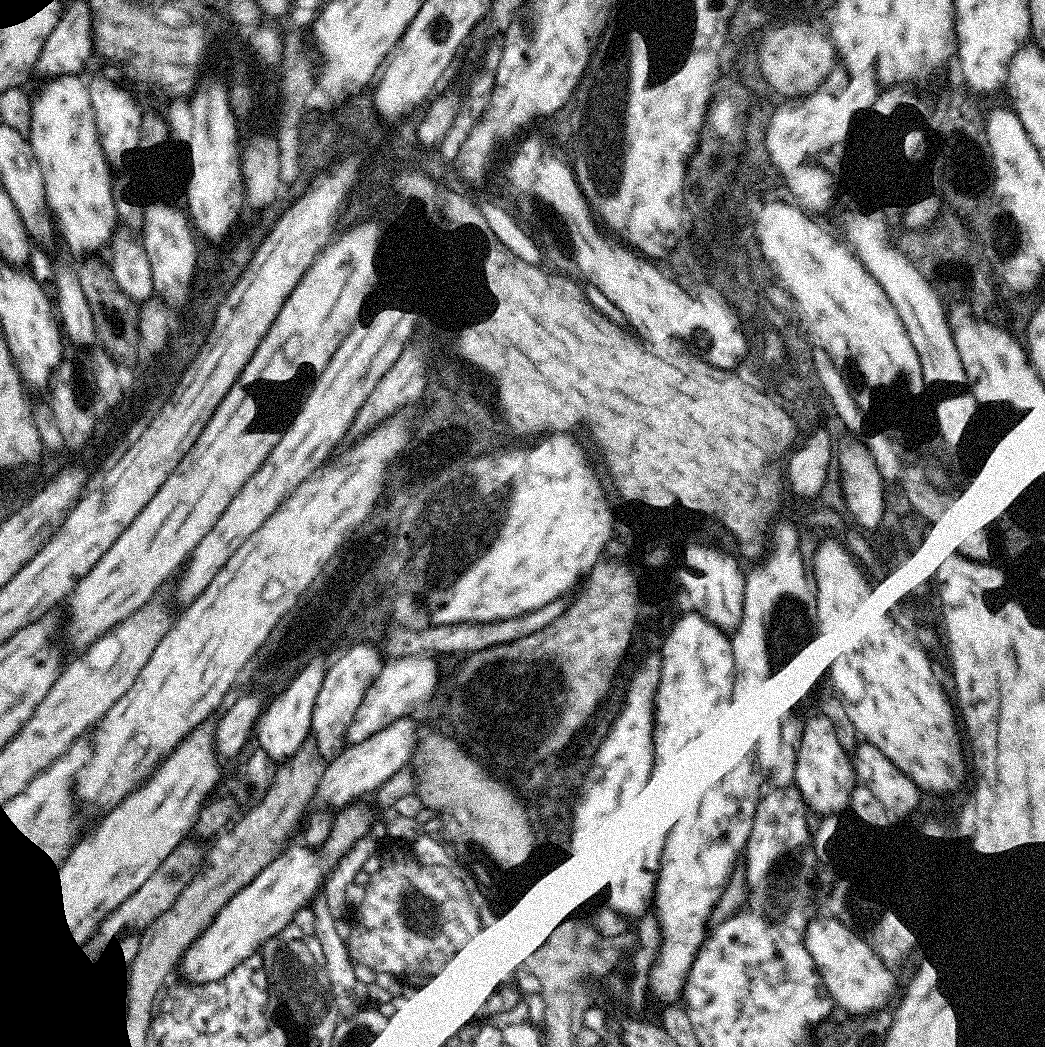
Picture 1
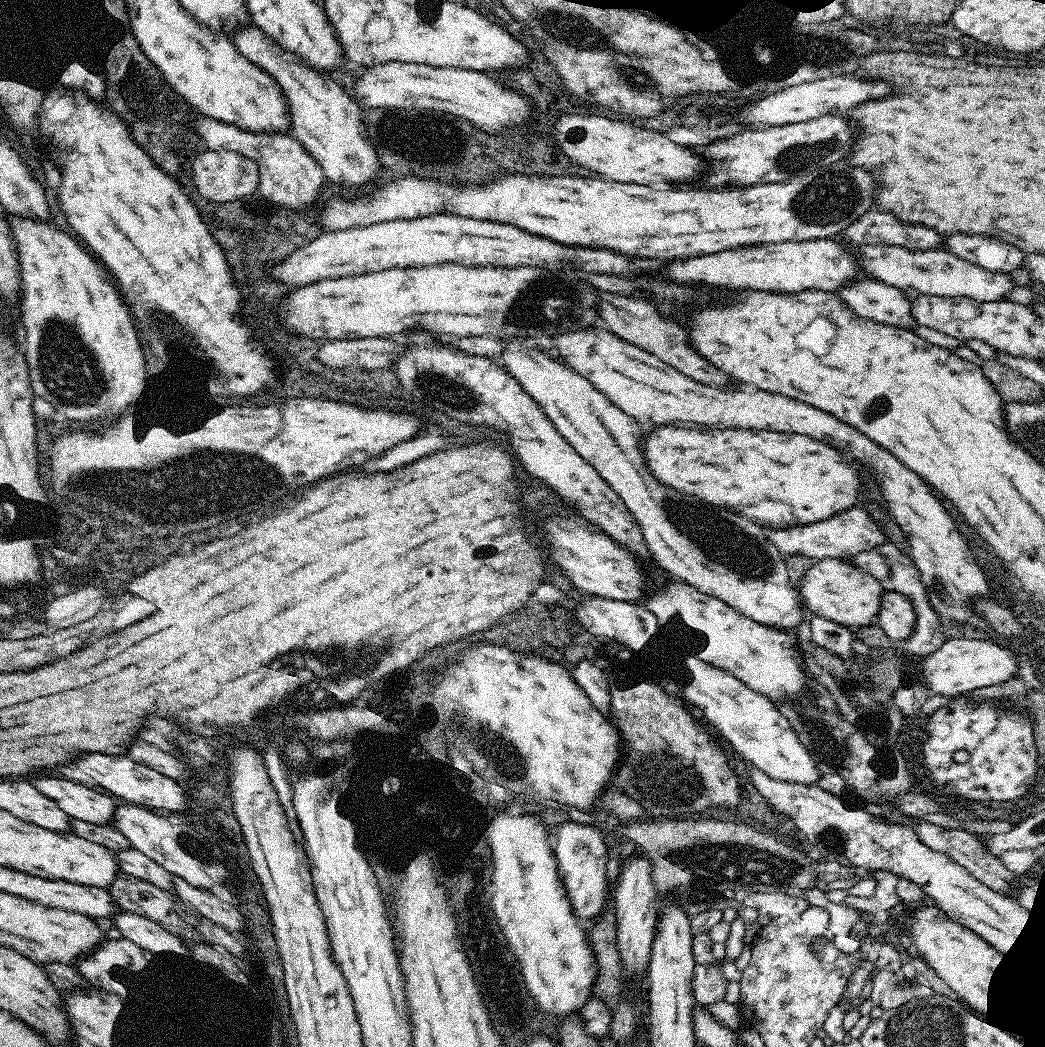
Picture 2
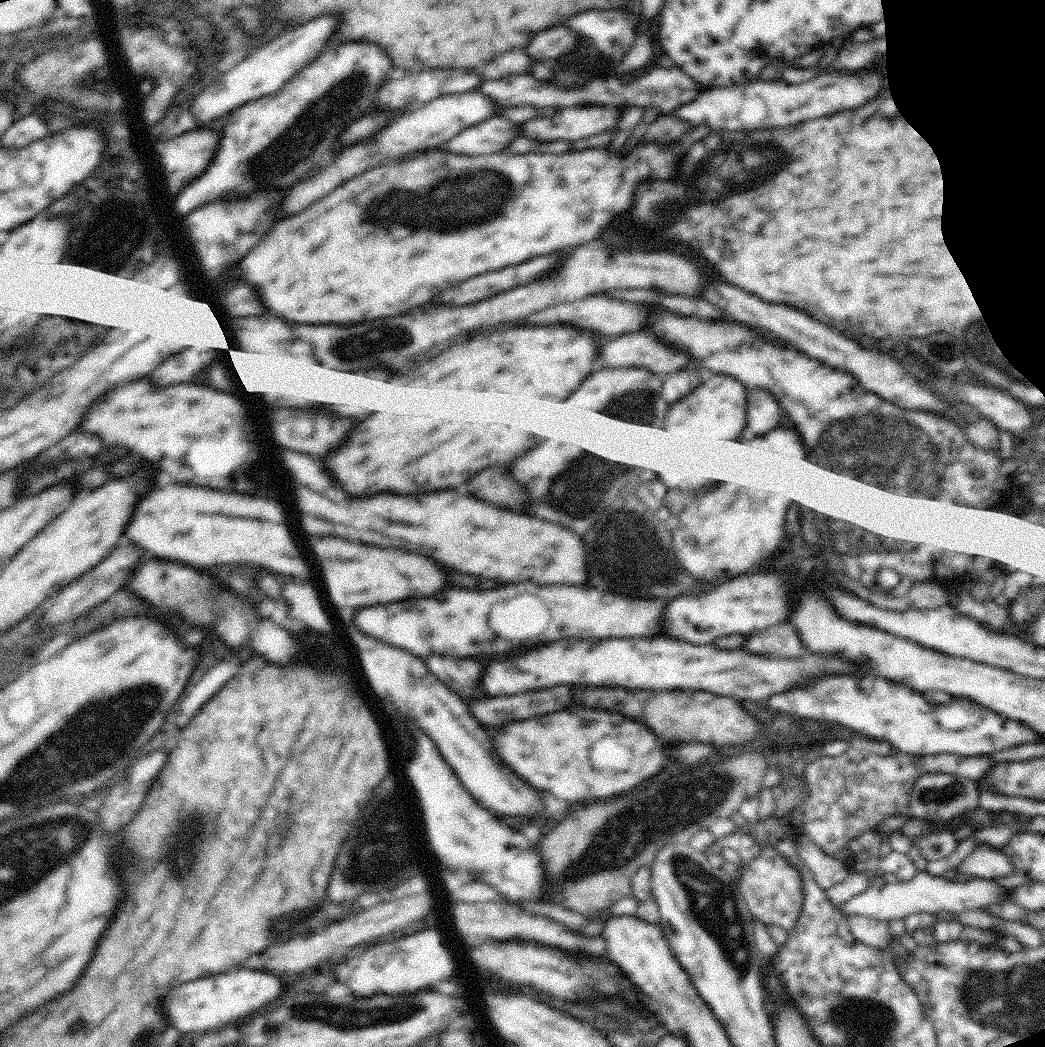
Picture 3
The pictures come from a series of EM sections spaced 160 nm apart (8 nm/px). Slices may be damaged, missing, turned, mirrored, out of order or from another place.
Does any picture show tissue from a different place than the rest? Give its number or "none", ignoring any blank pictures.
none

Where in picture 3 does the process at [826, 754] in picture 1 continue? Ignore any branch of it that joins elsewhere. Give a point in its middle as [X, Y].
[709, 419]

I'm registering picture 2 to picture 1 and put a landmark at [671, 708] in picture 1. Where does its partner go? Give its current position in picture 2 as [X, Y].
[736, 682]

